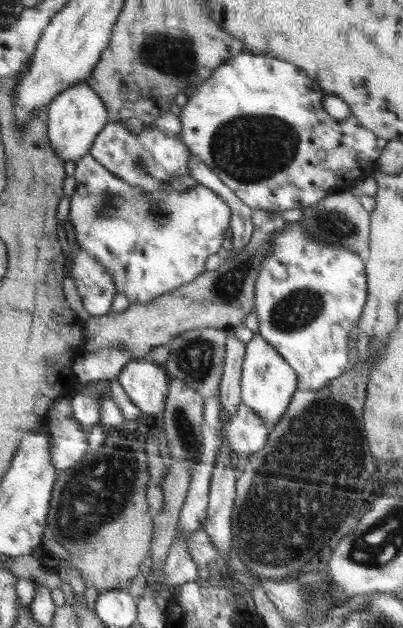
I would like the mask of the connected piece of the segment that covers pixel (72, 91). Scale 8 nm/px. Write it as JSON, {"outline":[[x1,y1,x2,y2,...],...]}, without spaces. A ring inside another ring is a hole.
{"outline":[[84,81,72,84,50,102,46,132,49,133,50,145,54,147,54,152,66,158,66,161,71,160,76,163,76,160,89,153,94,140,100,135,102,129,105,129,108,122,109,112,105,102,98,96,95,89,90,88,90,85]]}

